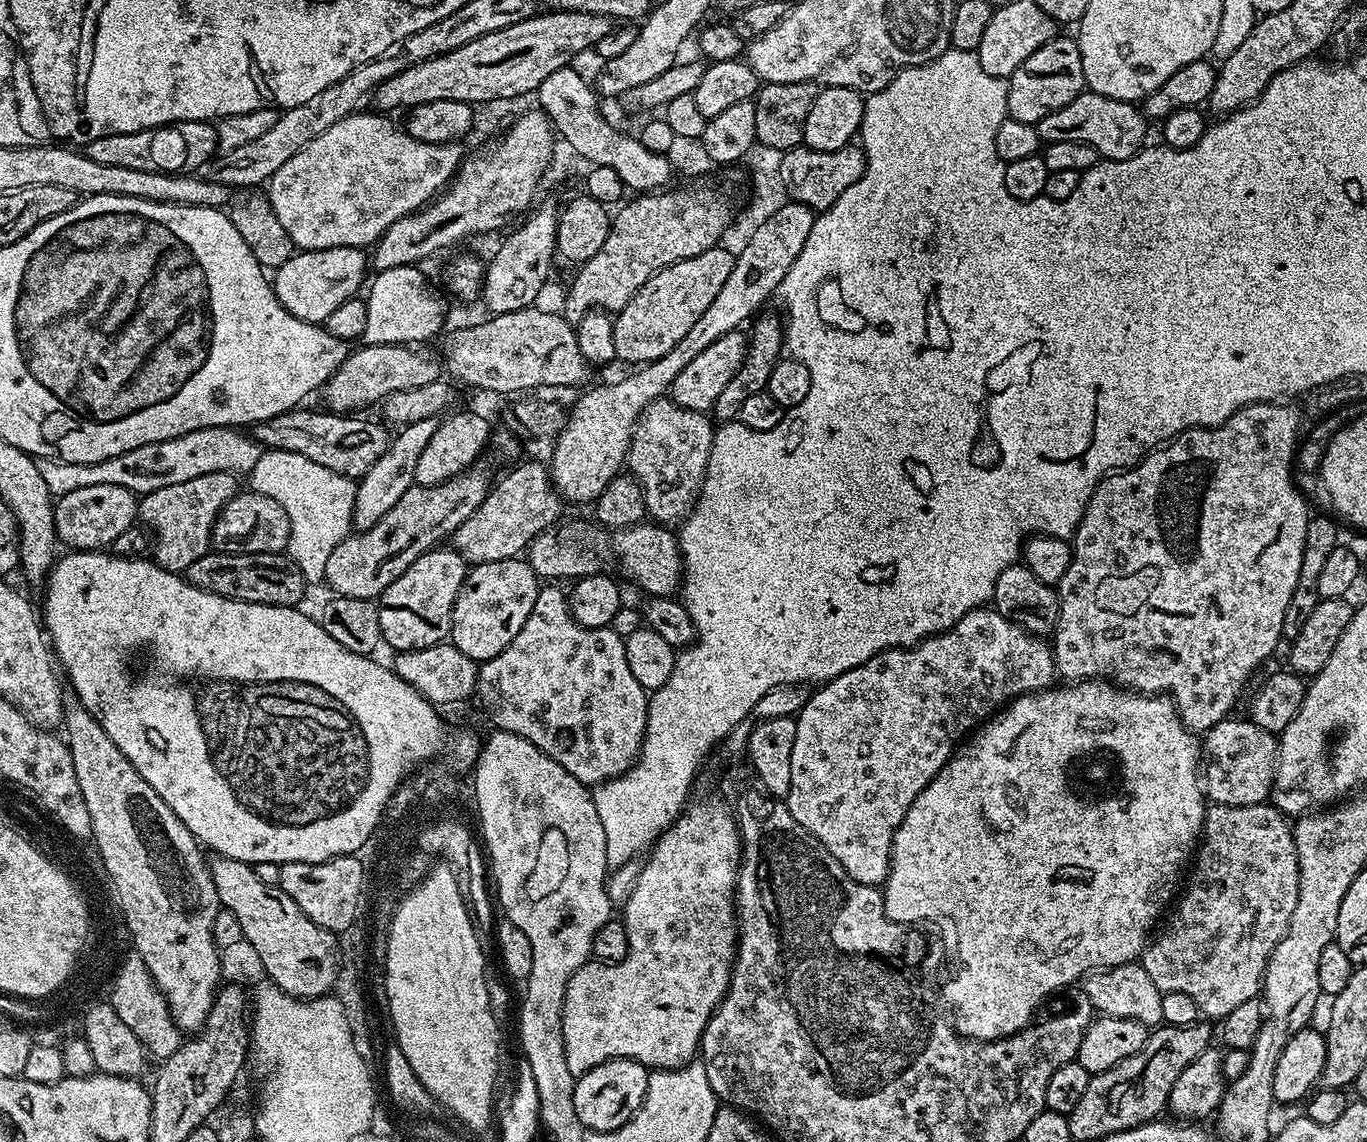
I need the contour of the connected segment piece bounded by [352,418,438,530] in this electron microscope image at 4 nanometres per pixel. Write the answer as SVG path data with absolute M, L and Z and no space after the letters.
M422 418L422 422L410 422L395 433L394 439L389 443L386 454L366 470L366 474L360 477L356 486L356 501L354 502L354 514L352 523L357 529L363 530L374 526L402 494L416 483L416 471L418 470L418 458L422 455L422 450L426 450L426 442L430 442L431 435L434 434L437 418Z

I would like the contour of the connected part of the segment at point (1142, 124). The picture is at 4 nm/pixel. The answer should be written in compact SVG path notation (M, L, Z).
M1085 90L1074 98L1074 102L1066 102L1062 110L1046 114L1046 118L1042 118L1035 126L1045 145L1054 142L1082 142L1094 146L1097 157L1105 160L1125 160L1145 147L1147 123L1149 124L1149 121L1135 103L1106 98L1097 92Z

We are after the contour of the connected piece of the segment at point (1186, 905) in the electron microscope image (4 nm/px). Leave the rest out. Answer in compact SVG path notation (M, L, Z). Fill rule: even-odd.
M1271 802L1250 806L1212 804L1205 811L1204 831L1184 897L1175 901L1168 925L1159 929L1160 937L1155 937L1142 953L1142 965L1160 993L1186 994L1201 1017L1213 1018L1230 1014L1234 1006L1261 995L1268 956L1288 929L1297 905L1300 871L1292 829L1289 817Z

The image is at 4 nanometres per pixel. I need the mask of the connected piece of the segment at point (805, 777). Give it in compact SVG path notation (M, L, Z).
M992 606L970 610L970 614L962 617L955 626L937 636L927 636L913 648L888 648L885 652L878 653L874 658L862 662L862 666L854 666L854 670L846 670L846 674L821 683L809 695L804 709L795 717L794 751L790 753L790 790L786 797L790 814L794 814L794 818L798 818L798 822L802 822L802 826L806 826L806 830L810 830L810 834L814 834L814 838L818 838L818 842L822 842L822 846L826 846L826 850L830 850L830 854L838 858L838 862L842 862L850 878L863 884L883 885L888 877L888 864L892 860L892 839L914 798L918 798L924 787L940 773L942 766L946 766L961 741L989 719L998 706L1007 705L1018 696L1026 696L1029 692L1039 692L1049 687L1053 683L1052 676L1056 675L1054 652L1049 641L1031 636L1025 628L1007 620Z

